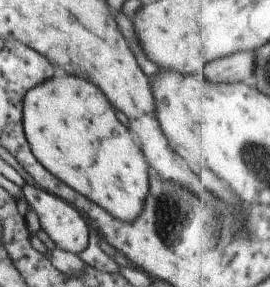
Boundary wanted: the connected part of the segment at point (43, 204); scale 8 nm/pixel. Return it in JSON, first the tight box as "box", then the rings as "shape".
{"box":[24,184,90,255],"shape":[[[24,184],[24,198],[36,212],[41,229],[63,251],[79,255],[90,244],[88,225],[79,212],[60,197]]]}

